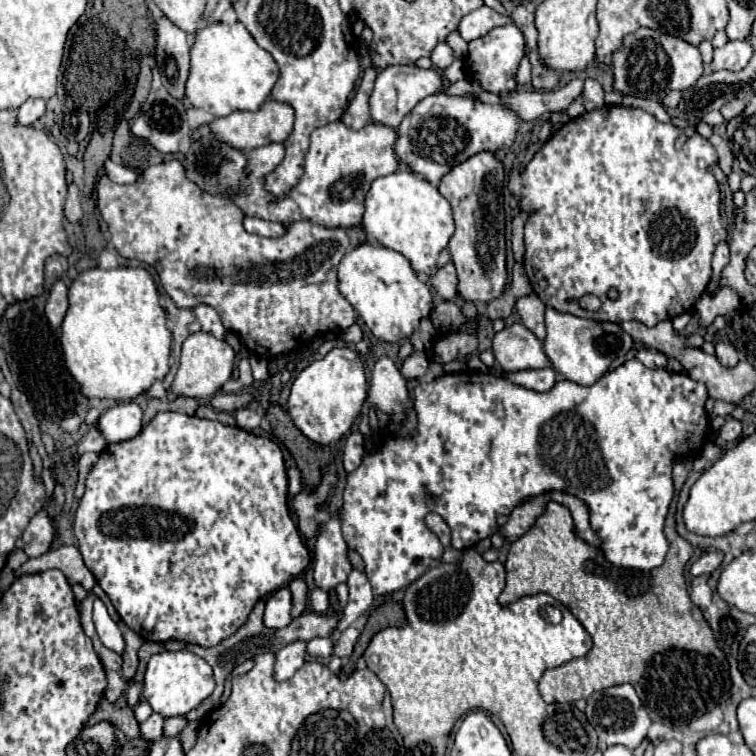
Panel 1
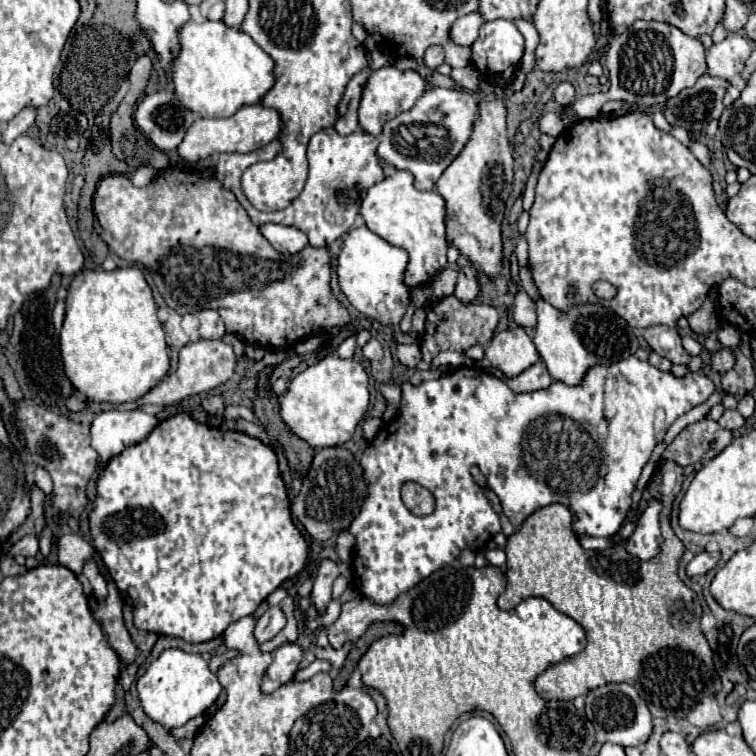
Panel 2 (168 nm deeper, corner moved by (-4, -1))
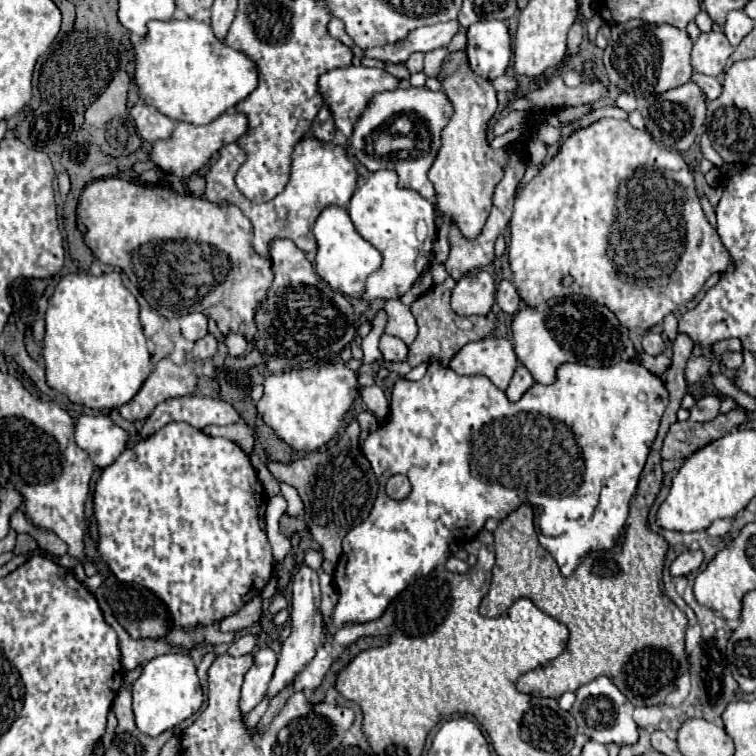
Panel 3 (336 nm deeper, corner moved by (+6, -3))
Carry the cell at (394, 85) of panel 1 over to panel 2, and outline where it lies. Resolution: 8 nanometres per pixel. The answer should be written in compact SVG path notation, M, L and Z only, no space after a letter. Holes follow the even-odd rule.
M383 66L379 70L373 70L363 86L359 102L359 126L363 128L363 132L379 136L383 122L389 122L391 118L409 110L423 92L425 92L425 80L415 70L397 70L395 66Z

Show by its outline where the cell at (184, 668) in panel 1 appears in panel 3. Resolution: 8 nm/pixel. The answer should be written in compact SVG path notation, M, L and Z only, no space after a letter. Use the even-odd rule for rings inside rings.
M169 652L149 660L141 676L133 682L133 714L137 728L147 736L159 736L165 730L179 726L183 720L199 712L203 704L203 690L195 664L187 652Z

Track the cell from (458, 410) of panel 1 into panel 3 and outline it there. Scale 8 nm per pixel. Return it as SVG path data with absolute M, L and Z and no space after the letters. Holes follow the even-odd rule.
M619 362L613 366L603 366L603 368L591 368L585 364L563 364L557 370L557 380L551 386L543 386L543 384L533 384L521 400L517 402L509 402L505 392L499 390L497 386L491 384L489 378L485 376L459 376L455 374L451 368L443 368L441 364L431 364L425 372L425 376L417 382L409 382L409 380L397 380L393 390L391 390L391 406L389 406L389 418L387 422L377 428L375 432L371 432L367 436L367 440L363 442L363 456L371 462L371 468L377 476L379 482L379 494L375 500L375 506L371 508L367 520L363 520L359 526L355 526L345 538L343 538L343 552L341 558L337 562L335 568L335 586L339 592L339 602L335 606L333 612L333 622L327 626L327 634L335 632L339 626L347 624L347 622L369 622L369 620L377 620L385 608L389 606L389 602L401 592L405 590L411 582L415 582L421 576L427 576L435 566L445 564L449 558L449 546L453 544L453 540L457 544L465 544L471 542L473 538L477 538L477 534L483 530L485 522L489 518L495 518L499 522L503 522L511 512L515 512L521 504L529 504L537 510L537 525L539 533L546 536L563 536L563 542L549 542L547 550L555 556L561 572L565 576L569 576L577 564L581 562L581 558L587 552L595 552L595 550L609 550L615 542L615 536L619 532L619 520L625 520L629 514L629 500L635 494L637 488L637 480L639 474L645 466L645 458L649 454L649 448L657 436L657 428L661 422L661 416L665 412L669 404L669 392L665 388L665 384L651 374L649 370L645 370L641 364L637 362ZM395 474L405 474L411 480L411 494L409 498L405 498L403 502L391 500L385 494L385 482L395 476Z

